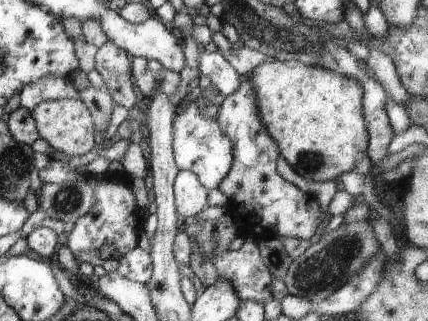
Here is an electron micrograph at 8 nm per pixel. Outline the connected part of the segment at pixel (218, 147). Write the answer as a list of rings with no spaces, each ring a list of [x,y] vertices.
[[[184,98],[180,107],[177,107],[178,113],[174,117],[174,160],[180,170],[192,171],[198,177],[200,183],[210,191],[219,188],[224,177],[230,172],[233,165],[233,147],[228,137],[222,133],[216,118],[210,119],[200,113],[198,102],[201,102],[201,100]]]

